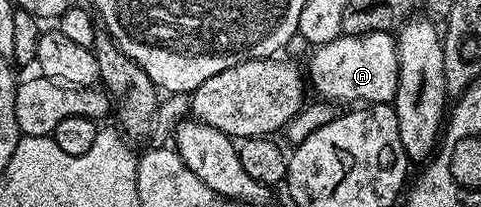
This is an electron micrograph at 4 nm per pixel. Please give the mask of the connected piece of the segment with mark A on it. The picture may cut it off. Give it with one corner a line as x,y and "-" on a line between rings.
369,32
363,36
342,34
331,43
318,45
310,53
310,86
322,100
334,103
392,104
398,89
396,38
387,32

